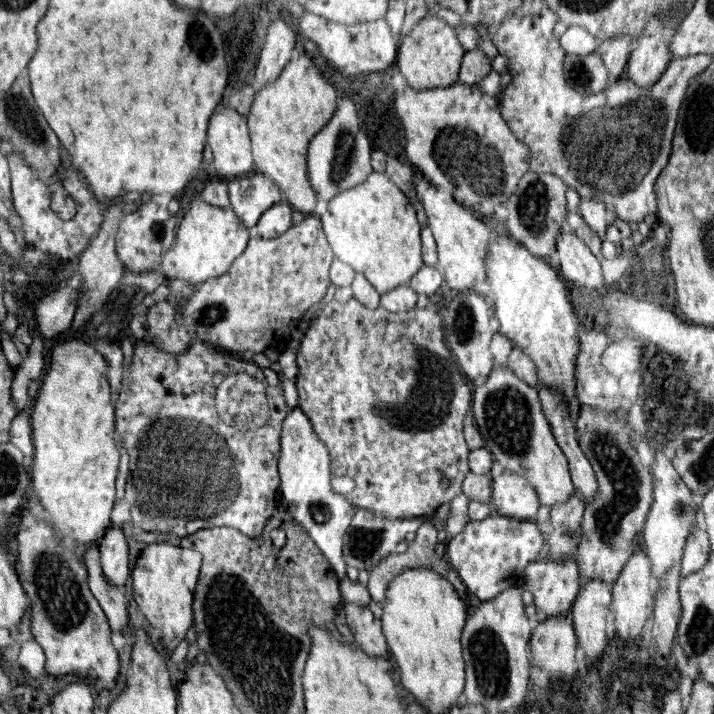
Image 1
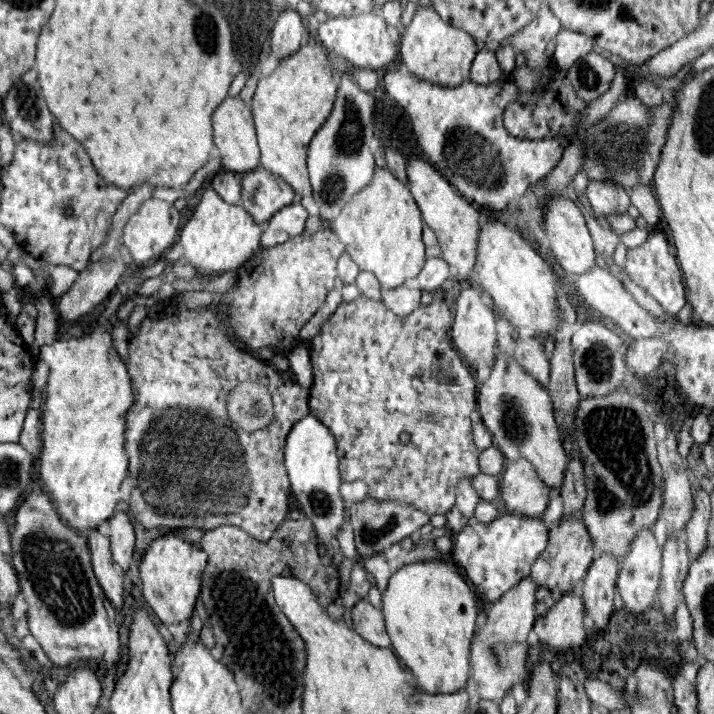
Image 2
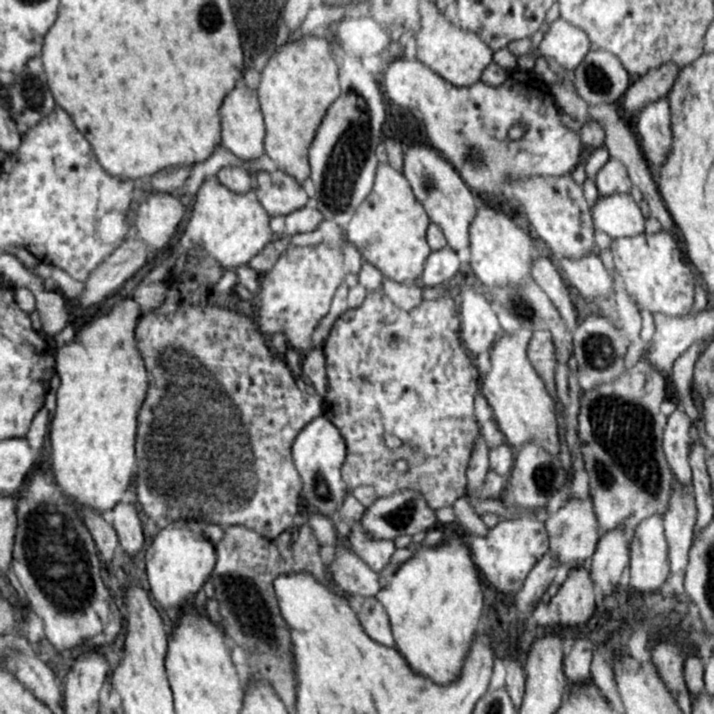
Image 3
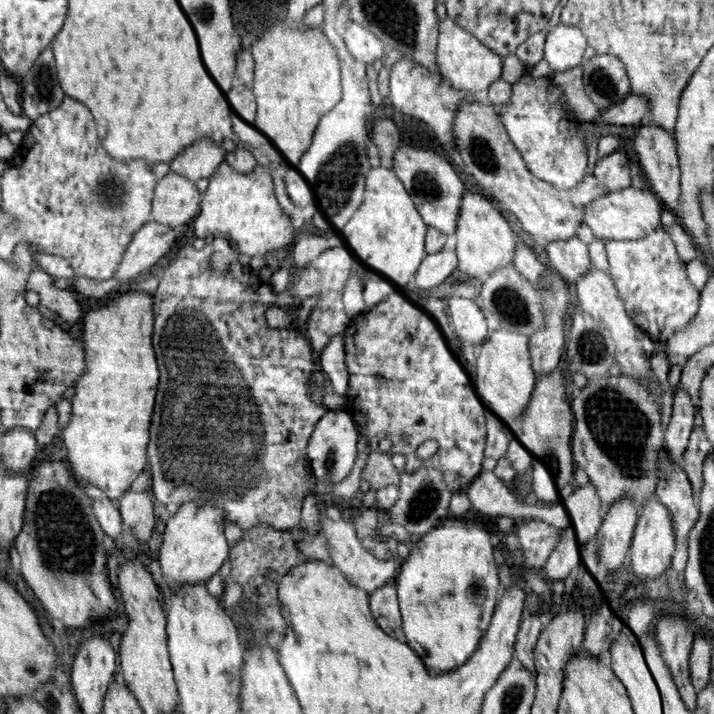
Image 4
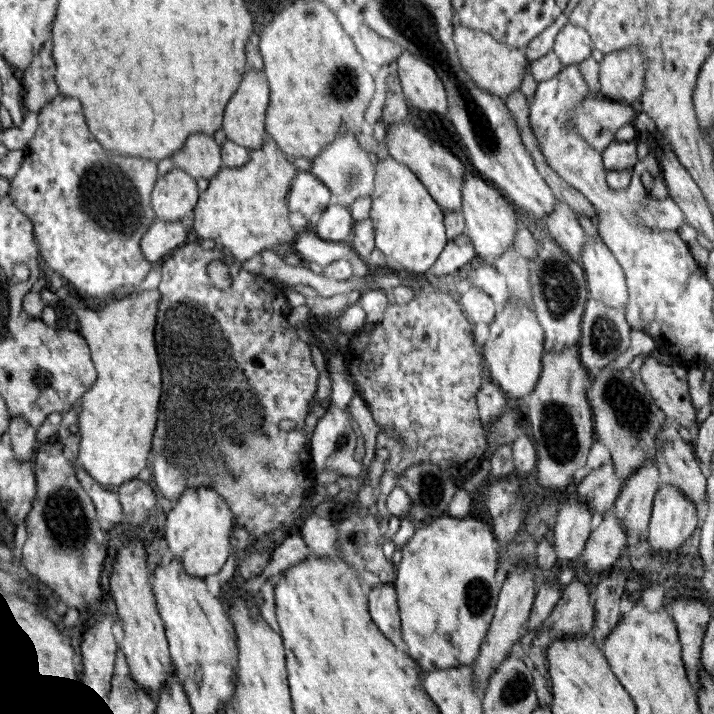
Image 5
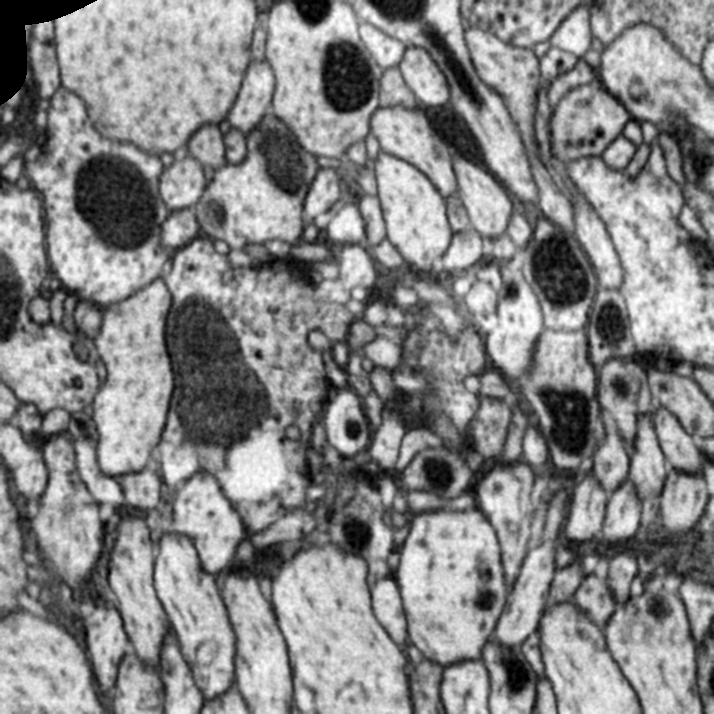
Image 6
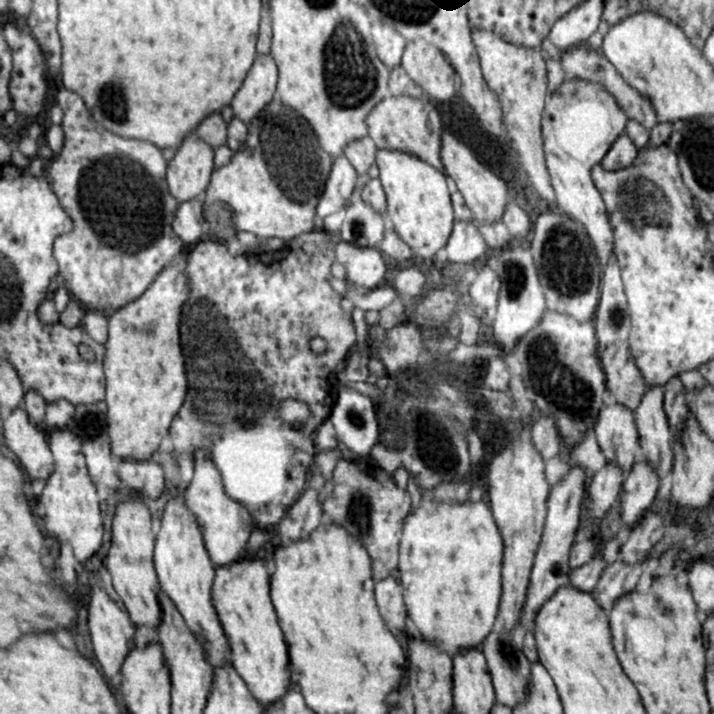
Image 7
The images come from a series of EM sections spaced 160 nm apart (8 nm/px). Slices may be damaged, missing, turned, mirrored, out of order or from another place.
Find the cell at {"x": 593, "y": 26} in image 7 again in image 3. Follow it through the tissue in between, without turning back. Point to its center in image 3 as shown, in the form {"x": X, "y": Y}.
{"x": 568, "y": 44}

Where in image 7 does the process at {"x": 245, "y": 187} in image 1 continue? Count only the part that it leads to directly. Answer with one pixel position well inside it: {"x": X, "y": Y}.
{"x": 342, "y": 182}

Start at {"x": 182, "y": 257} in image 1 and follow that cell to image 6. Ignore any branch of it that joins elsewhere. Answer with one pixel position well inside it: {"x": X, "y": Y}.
{"x": 263, "y": 199}

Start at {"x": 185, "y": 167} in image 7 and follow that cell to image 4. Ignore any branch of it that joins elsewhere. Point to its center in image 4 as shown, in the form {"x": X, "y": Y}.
{"x": 176, "y": 201}

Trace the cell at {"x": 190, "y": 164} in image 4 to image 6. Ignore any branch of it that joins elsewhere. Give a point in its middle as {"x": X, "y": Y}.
{"x": 208, "y": 145}

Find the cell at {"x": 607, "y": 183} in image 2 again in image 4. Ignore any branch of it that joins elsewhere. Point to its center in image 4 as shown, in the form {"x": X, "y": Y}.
{"x": 613, "y": 171}

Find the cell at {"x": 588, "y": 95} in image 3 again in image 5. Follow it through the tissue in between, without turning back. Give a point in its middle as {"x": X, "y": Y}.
{"x": 623, "y": 79}

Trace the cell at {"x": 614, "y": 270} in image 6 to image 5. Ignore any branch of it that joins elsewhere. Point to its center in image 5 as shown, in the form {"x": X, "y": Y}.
{"x": 606, "y": 280}

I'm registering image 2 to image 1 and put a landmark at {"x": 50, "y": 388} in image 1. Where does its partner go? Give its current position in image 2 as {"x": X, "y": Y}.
{"x": 50, "y": 388}

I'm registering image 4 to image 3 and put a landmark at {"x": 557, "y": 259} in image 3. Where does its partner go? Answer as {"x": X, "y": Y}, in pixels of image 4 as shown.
{"x": 550, "y": 264}

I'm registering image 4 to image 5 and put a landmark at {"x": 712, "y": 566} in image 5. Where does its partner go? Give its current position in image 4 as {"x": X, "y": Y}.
{"x": 706, "y": 570}

